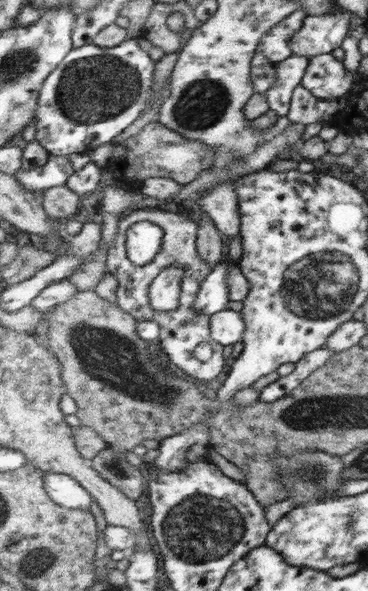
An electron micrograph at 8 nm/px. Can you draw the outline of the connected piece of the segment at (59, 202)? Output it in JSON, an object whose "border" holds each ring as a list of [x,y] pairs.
{"border":[[[63,184],[63,186],[55,186],[55,188],[44,190],[41,203],[49,217],[64,221],[75,217],[78,210],[76,207],[78,200],[78,194]]]}

